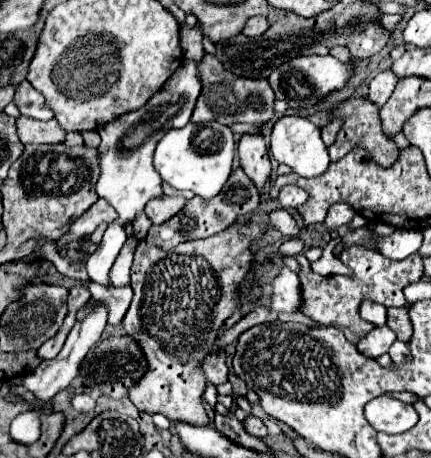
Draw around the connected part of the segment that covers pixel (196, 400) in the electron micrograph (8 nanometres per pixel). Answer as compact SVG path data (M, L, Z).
M234 223L228 229L213 235L212 239L180 243L170 251L148 245L146 241L138 243L130 271L134 297L122 325L134 341L140 341L140 349L144 349L144 357L148 361L148 371L144 373L144 377L136 385L132 385L132 389L128 389L130 401L140 411L146 411L150 415L162 413L168 419L178 419L190 425L208 425L208 415L202 407L202 393L206 389L202 363L206 357L220 353L218 349L214 349L220 327L224 327L224 321L244 305L240 287L254 267L254 253L250 250L250 245L258 241L254 237L250 239L248 231L262 231L264 235L266 229L268 223Z

